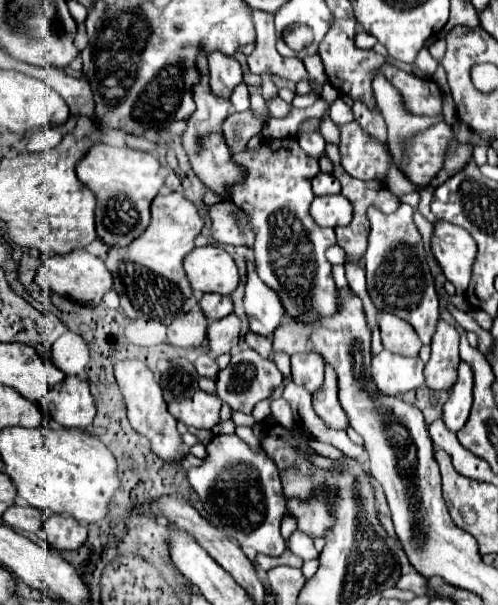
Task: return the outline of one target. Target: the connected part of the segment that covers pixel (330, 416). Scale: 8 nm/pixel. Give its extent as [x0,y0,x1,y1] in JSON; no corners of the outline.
[313,367,349,429]

